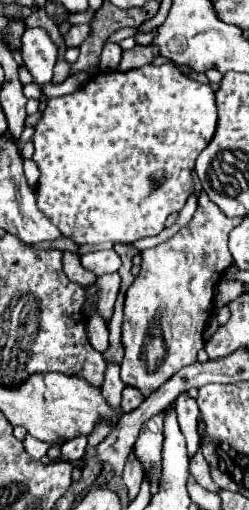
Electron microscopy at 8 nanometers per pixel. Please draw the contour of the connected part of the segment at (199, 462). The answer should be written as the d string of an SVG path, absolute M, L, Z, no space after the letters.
M198 451L196 455L194 455L194 459L190 461L190 473L198 479L198 483L202 485L202 487L206 487L208 491L220 491L220 487L216 487L214 483L212 483L212 479L210 479L210 467L208 467L208 463L206 463L206 459L202 457L202 451Z

